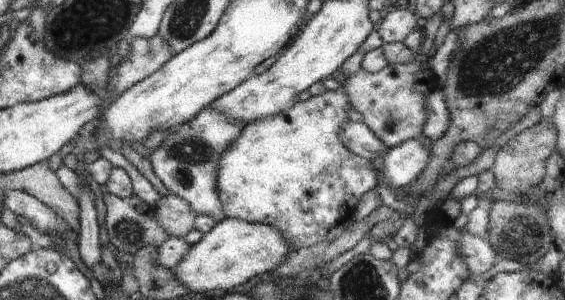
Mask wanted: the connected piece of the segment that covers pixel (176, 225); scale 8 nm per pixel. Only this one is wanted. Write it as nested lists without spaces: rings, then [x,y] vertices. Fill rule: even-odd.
[[[170,194],[156,204],[157,221],[169,236],[182,238],[195,229],[197,214],[184,199]]]

